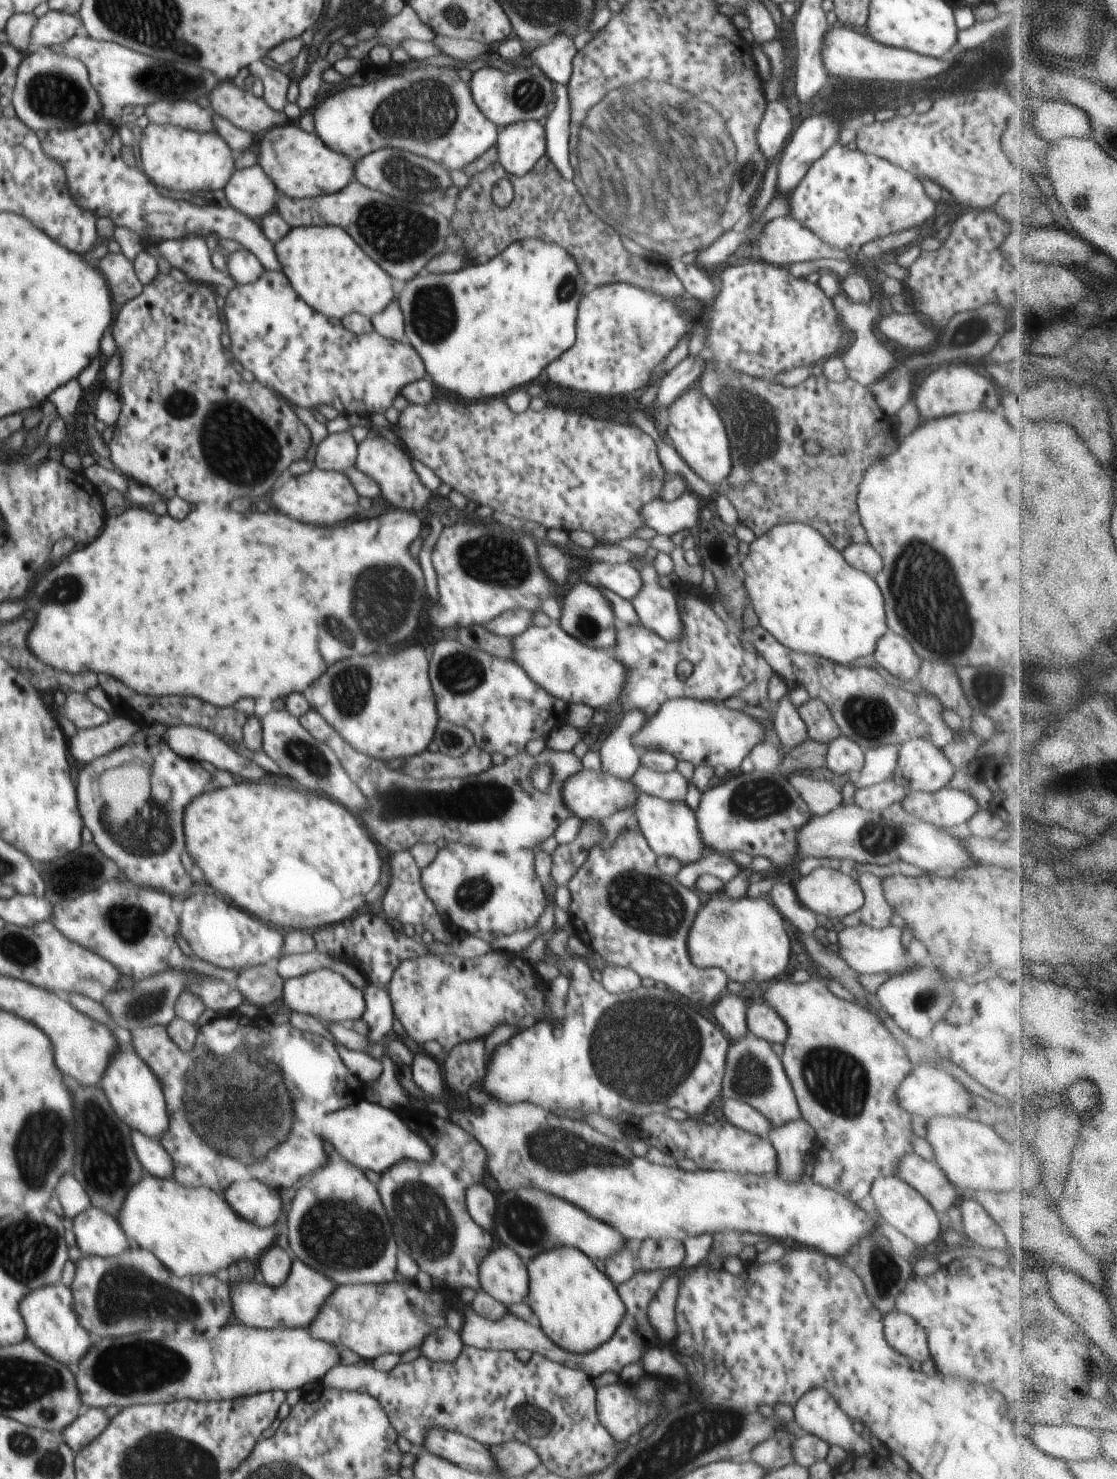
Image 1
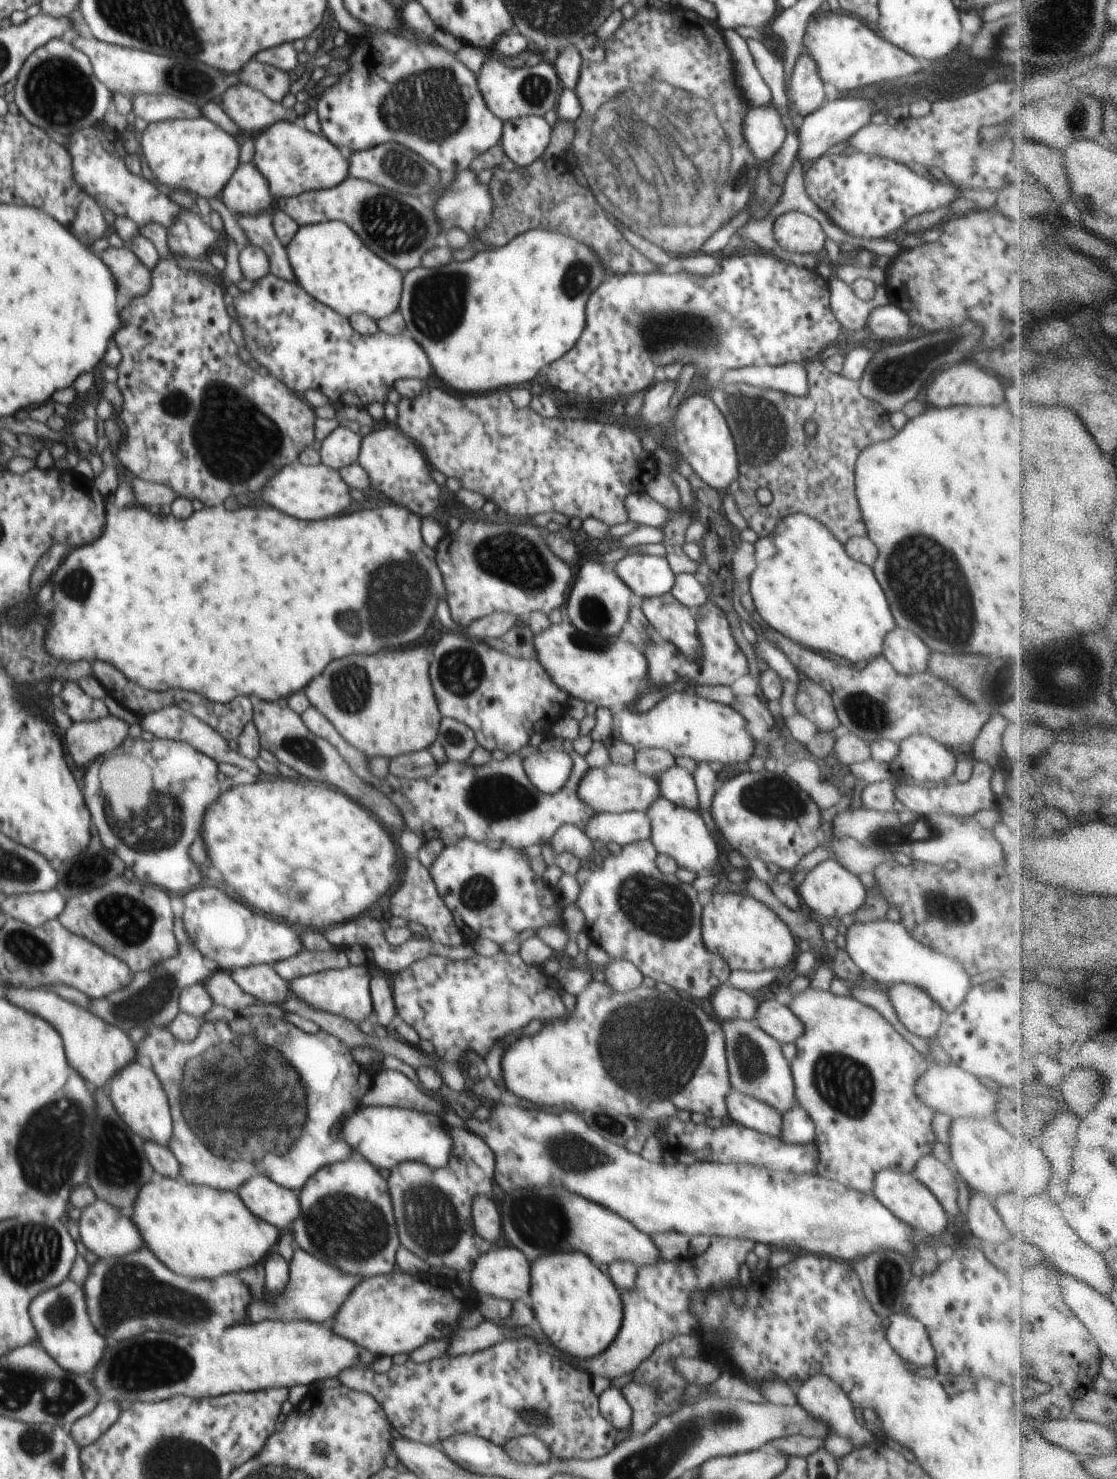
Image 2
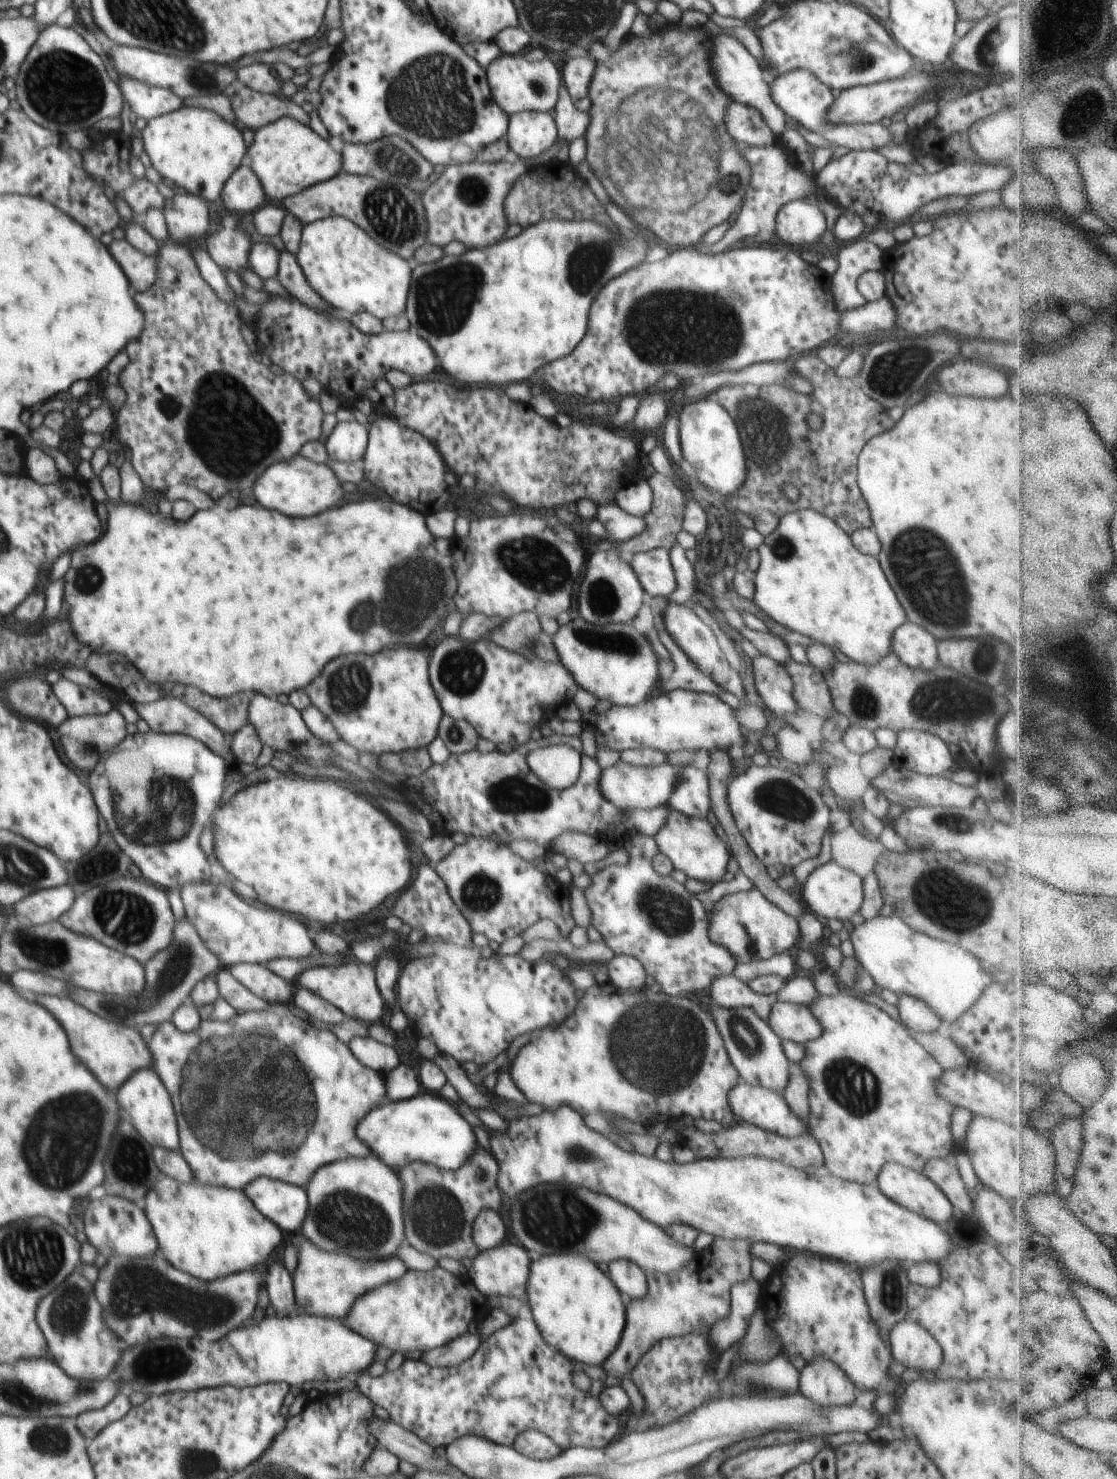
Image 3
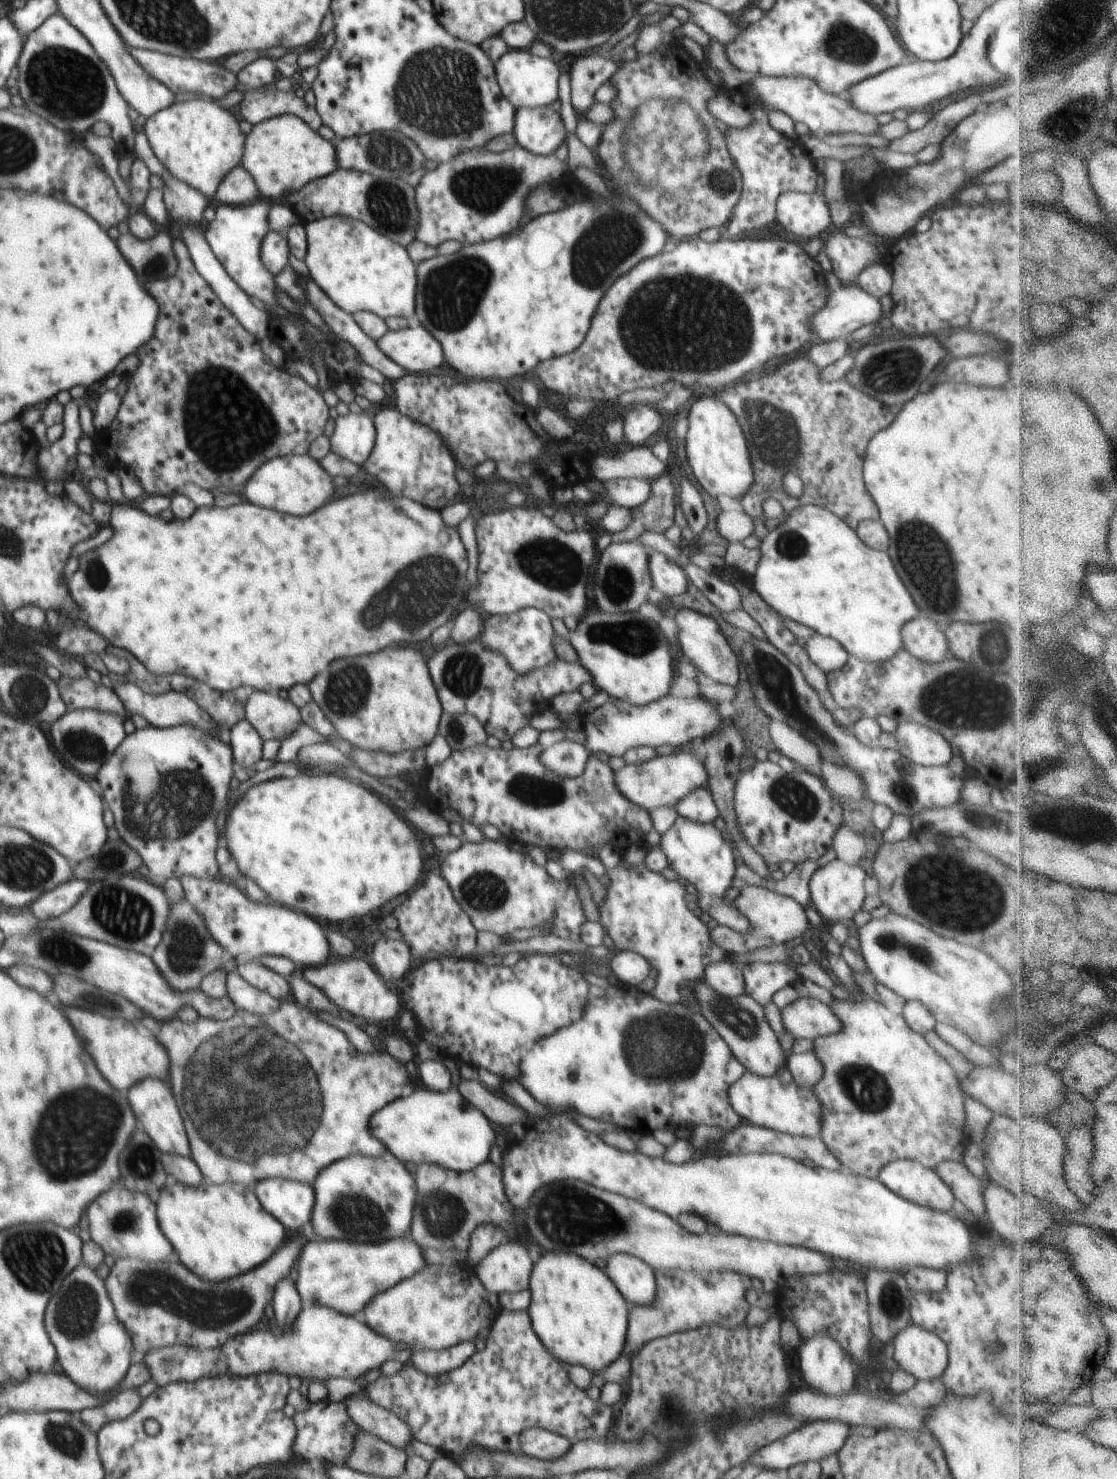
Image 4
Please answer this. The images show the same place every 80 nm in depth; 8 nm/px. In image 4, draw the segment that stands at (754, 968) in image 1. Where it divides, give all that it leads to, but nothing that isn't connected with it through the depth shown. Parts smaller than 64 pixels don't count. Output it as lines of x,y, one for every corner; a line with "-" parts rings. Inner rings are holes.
744,885
736,900
733,900
733,904
749,920
749,928
752,928
760,936
764,934
766,946
790,942
794,938
801,937
810,927
804,913
806,906
800,906
794,899
782,896
762,886

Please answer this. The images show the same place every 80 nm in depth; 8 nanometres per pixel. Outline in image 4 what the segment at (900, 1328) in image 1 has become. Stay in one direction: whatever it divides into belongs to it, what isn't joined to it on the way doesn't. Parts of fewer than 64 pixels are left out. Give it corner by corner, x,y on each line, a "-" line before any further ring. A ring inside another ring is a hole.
910,1322
906,1328
902,1327
893,1336
889,1352
899,1364
899,1368
912,1374
917,1380
935,1380
939,1384
941,1374
945,1372
948,1364
947,1344
932,1331
924,1329

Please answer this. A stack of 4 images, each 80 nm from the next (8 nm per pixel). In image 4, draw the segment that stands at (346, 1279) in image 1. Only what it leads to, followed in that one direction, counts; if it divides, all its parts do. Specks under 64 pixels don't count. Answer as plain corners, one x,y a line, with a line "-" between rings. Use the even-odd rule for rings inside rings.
390,1153
367,1157
353,1154
325,1166
314,1179
315,1203
311,1223
318,1238
325,1241
348,1241
360,1245
375,1245
410,1234
416,1185
410,1167
396,1160

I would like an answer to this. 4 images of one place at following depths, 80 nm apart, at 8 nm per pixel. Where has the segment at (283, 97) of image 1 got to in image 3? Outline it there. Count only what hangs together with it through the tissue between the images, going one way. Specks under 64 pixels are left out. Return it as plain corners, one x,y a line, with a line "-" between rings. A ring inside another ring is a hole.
265,63
238,67
236,72
237,82
240,86
270,95
274,95
281,90
280,77
276,74
274,68

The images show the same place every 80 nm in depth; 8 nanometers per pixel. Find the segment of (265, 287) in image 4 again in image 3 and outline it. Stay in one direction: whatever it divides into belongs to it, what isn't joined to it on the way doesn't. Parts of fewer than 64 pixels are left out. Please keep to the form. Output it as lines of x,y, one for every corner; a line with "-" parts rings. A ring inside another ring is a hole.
230,212
223,216
221,229
208,234
206,251
214,263
222,269
231,269
237,274
245,267
249,268
249,251
251,240
244,231
237,231
237,223
241,219
239,214

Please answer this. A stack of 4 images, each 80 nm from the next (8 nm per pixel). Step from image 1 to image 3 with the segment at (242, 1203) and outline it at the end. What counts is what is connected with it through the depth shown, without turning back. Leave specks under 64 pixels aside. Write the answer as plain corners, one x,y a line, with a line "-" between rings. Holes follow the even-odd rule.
256,1178
243,1188
257,1210
281,1229
298,1232
309,1210
305,1188
272,1178

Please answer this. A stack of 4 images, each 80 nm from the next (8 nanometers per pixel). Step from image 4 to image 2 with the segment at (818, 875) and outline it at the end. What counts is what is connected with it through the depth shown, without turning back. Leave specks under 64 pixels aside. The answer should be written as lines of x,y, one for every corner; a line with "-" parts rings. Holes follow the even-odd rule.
836,861
820,862
805,876
804,882
798,885
797,891
812,914
826,916
826,918
836,916
841,918
857,912
865,904
867,894
862,882

